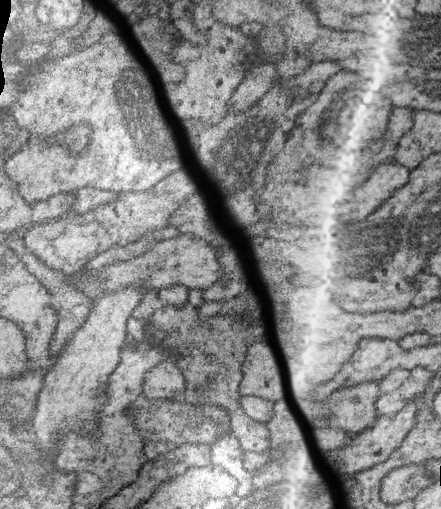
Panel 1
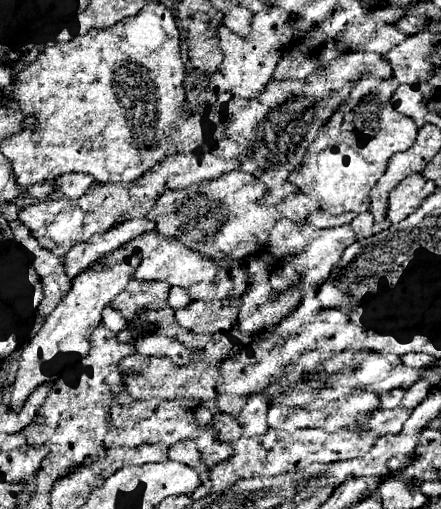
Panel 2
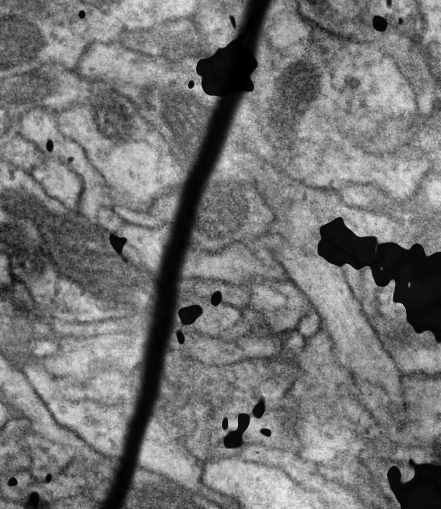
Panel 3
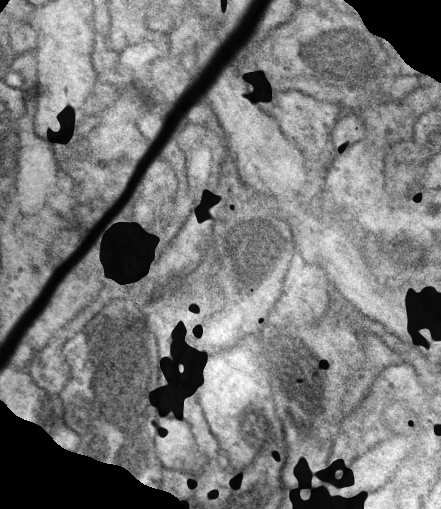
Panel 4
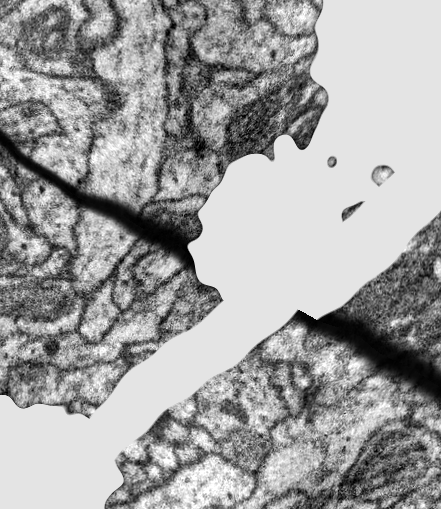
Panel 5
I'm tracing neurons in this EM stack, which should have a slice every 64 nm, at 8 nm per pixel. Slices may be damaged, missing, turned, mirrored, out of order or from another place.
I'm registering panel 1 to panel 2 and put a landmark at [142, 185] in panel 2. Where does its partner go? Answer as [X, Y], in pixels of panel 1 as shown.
[155, 192]

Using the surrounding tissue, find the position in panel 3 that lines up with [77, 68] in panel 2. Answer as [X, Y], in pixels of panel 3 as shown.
[356, 76]

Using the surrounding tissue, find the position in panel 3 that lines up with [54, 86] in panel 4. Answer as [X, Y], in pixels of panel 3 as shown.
[248, 492]

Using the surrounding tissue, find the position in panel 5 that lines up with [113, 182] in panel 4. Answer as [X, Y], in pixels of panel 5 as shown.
[251, 402]

